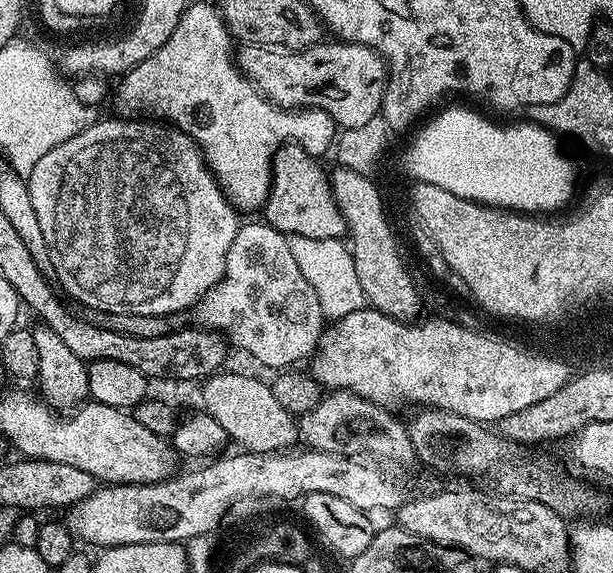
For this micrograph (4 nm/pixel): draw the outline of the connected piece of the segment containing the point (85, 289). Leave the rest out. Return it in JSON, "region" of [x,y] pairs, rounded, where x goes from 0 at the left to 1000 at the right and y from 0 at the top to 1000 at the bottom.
{"region":[[[219,202],[184,204],[168,204],[150,215],[137,230],[117,237],[117,244],[104,244],[104,251],[85,258],[85,265],[69,274],[46,307],[52,358],[59,366],[60,382],[65,384],[83,457],[90,464],[93,497],[101,497],[124,525],[135,527],[153,541],[166,541],[165,545],[173,548],[279,551],[277,548],[287,546],[289,541],[305,543],[362,487],[372,433],[378,433],[392,393],[390,368],[383,366],[356,325],[349,302],[336,288],[328,258],[289,220],[264,209],[227,209]]]}

